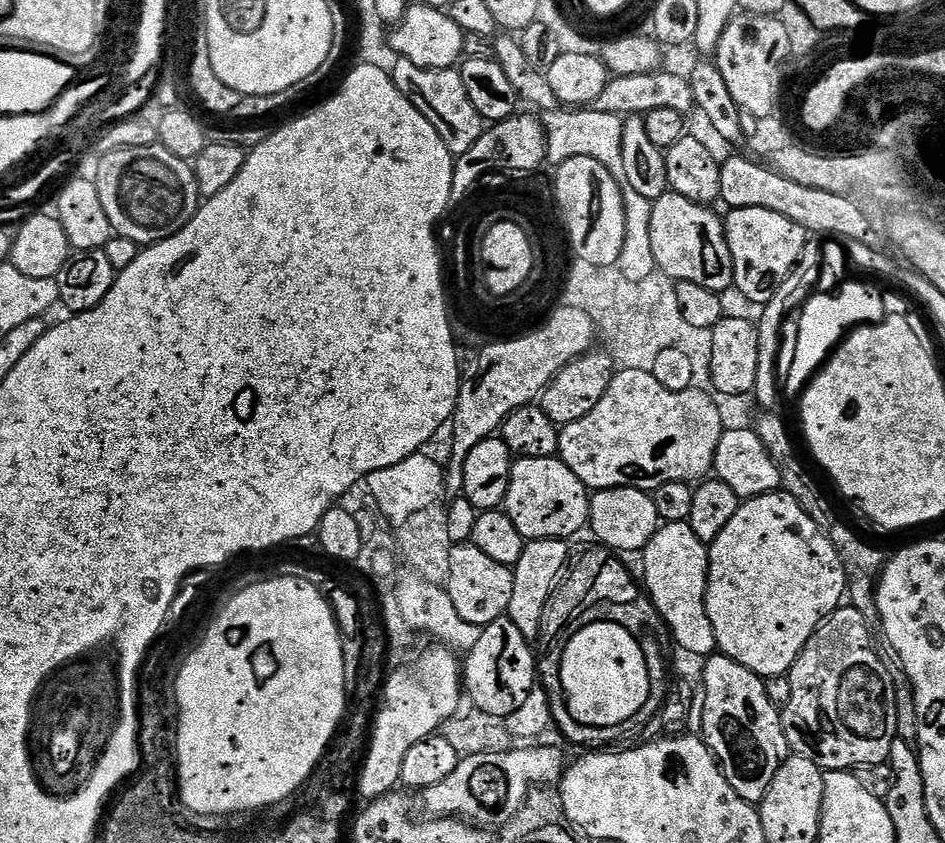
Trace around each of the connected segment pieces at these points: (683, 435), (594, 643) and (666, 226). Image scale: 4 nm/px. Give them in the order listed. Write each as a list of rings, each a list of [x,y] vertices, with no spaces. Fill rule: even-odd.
[[[621,367],[613,375],[606,394],[602,394],[602,402],[598,402],[586,418],[578,418],[578,422],[560,428],[559,459],[578,474],[589,490],[637,488],[651,494],[666,482],[703,481],[713,471],[714,454],[720,436],[726,431],[719,403],[708,395],[707,391],[695,386],[677,392],[666,390],[666,386],[654,378],[652,371]]]
[[[600,620],[597,624],[588,622],[577,630],[562,657],[561,678],[570,714],[590,729],[618,726],[634,718],[646,705],[652,682],[650,660],[643,656],[635,635],[628,633],[622,625],[611,624],[608,620]]]
[[[669,190],[662,198],[652,201],[650,243],[656,267],[661,273],[665,272],[663,275],[669,281],[694,282],[694,286],[706,286],[706,290],[724,294],[727,288],[733,287],[734,266],[724,233],[724,221],[712,210]]]

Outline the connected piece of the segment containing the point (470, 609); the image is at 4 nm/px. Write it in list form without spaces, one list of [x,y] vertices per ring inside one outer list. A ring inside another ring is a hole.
[[[465,542],[452,544],[447,549],[446,574],[446,589],[450,599],[466,622],[485,626],[507,613],[510,594],[514,594],[513,569],[509,565],[494,562],[494,558],[482,554],[482,550],[478,550],[476,544]]]

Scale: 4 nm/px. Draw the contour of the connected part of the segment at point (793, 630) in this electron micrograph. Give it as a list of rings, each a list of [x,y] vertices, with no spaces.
[[[787,490],[767,492],[756,496],[753,500],[746,500],[741,503],[738,514],[730,518],[730,523],[714,538],[714,542],[708,549],[708,589],[706,590],[706,614],[710,618],[710,626],[714,626],[714,638],[716,647],[723,655],[728,656],[734,662],[738,662],[746,670],[758,674],[761,678],[770,676],[787,676],[788,671],[794,666],[794,662],[802,654],[806,642],[820,629],[824,619],[837,608],[841,607],[846,596],[848,579],[844,573],[844,563],[840,561],[840,555],[832,545],[832,539],[824,529],[819,528],[813,522],[812,516],[802,510],[802,506],[796,501]]]

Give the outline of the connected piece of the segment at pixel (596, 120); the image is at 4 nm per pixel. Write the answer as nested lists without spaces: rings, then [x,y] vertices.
[[[559,106],[545,111],[542,116],[547,140],[547,163],[552,166],[565,164],[570,158],[589,156],[594,162],[602,162],[615,180],[623,182],[626,166],[622,162],[624,120],[614,113],[600,113],[593,110],[571,110]]]

